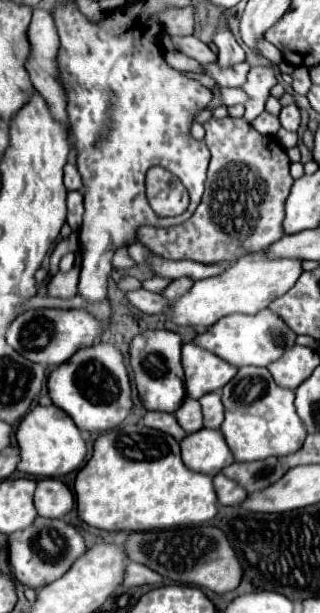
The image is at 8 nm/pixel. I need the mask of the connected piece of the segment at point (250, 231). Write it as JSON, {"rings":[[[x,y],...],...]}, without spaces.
{"rings":[[[211,117],[203,127],[211,163],[205,195],[197,211],[191,219],[175,227],[141,225],[137,241],[151,253],[167,259],[191,259],[199,263],[241,259],[269,247],[285,235],[281,227],[285,217],[283,205],[293,185],[289,157],[275,137],[257,133],[243,119]]]}

